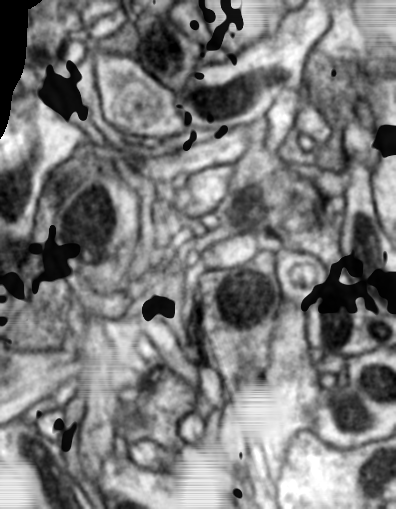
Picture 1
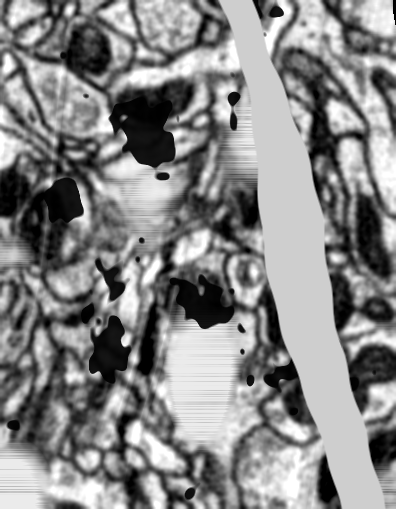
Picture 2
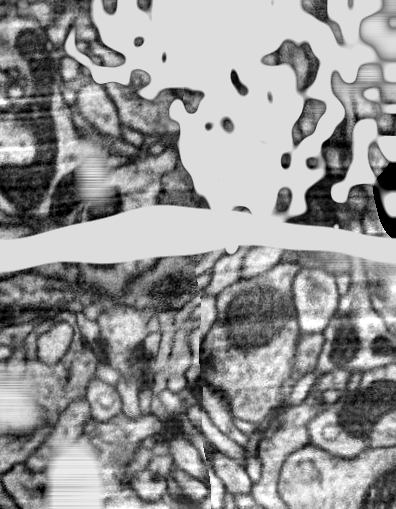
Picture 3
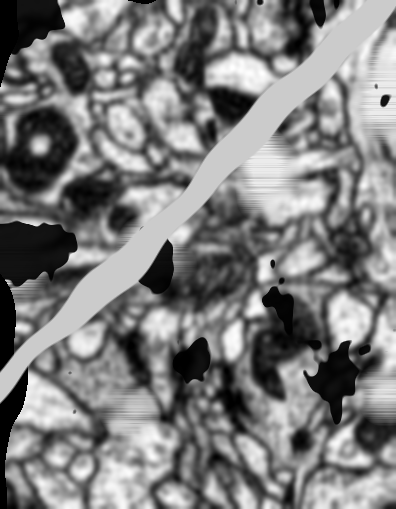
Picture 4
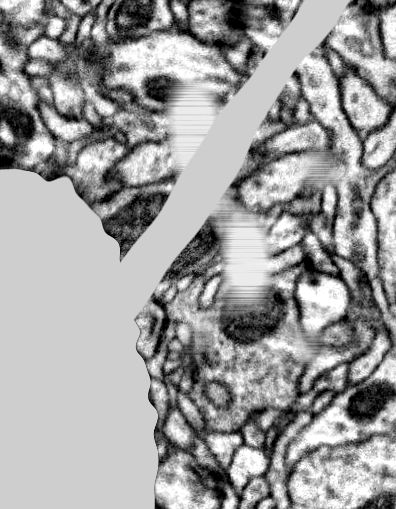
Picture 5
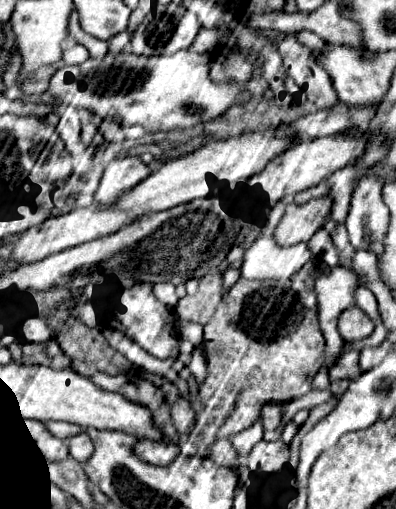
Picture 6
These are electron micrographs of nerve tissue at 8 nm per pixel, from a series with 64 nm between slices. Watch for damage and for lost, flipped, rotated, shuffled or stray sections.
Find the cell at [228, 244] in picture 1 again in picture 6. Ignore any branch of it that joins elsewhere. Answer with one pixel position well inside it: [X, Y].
[300, 221]

